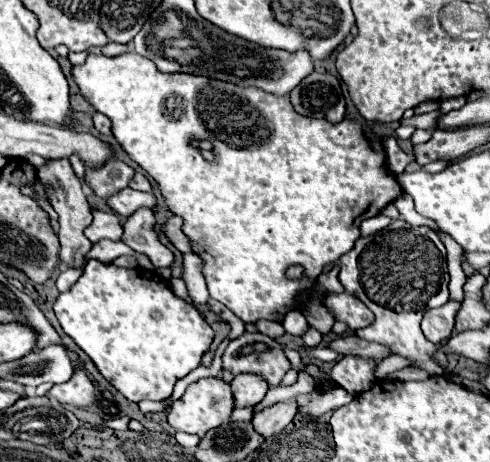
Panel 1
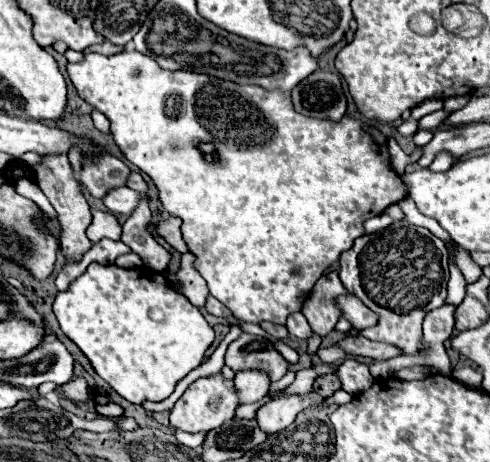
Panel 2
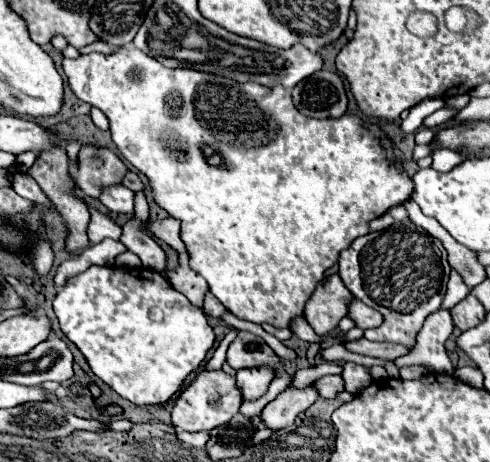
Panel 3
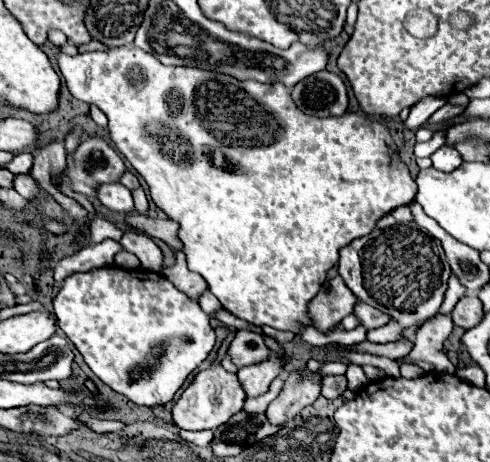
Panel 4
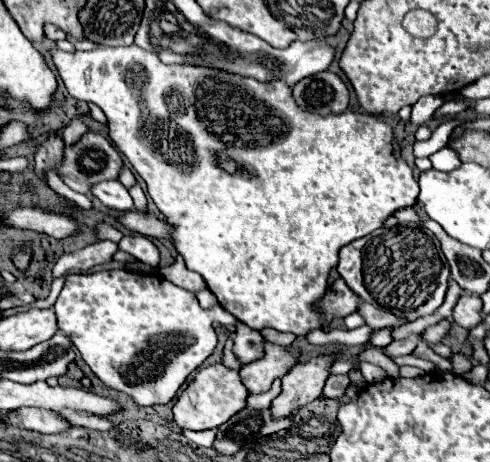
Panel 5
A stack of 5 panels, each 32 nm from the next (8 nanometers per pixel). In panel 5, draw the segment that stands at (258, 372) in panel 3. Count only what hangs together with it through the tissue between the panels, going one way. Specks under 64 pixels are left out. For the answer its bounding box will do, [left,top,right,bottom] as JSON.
[240,342,300,394]

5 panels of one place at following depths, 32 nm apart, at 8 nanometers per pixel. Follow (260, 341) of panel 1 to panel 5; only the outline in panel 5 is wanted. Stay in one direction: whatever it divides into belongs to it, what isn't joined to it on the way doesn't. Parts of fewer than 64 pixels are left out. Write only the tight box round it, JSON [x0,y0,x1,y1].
[234,324,264,364]

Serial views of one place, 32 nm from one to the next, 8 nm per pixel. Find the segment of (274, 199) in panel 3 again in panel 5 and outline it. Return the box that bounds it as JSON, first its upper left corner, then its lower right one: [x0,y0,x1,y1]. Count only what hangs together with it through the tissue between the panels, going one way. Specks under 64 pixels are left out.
[50,44,418,336]

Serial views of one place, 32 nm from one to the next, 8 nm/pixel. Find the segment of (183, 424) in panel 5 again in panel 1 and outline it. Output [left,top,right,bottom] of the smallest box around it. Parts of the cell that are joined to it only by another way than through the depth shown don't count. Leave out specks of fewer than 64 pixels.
[168,376,234,436]

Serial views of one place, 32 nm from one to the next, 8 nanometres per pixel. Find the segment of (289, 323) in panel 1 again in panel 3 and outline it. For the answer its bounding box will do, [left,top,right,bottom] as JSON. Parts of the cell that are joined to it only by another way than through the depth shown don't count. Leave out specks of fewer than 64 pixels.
[290,318,326,344]

